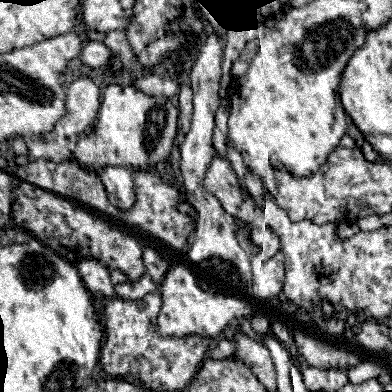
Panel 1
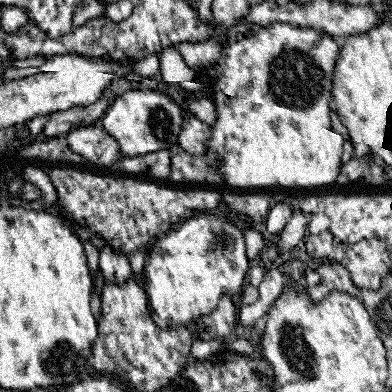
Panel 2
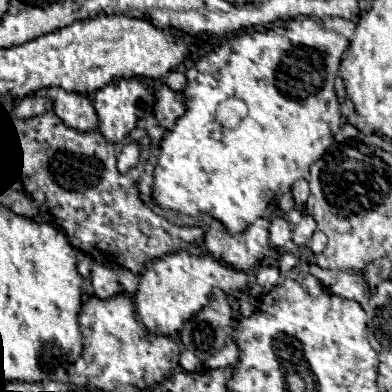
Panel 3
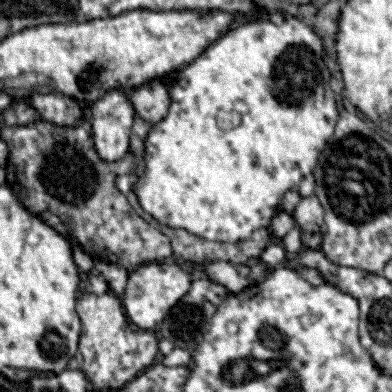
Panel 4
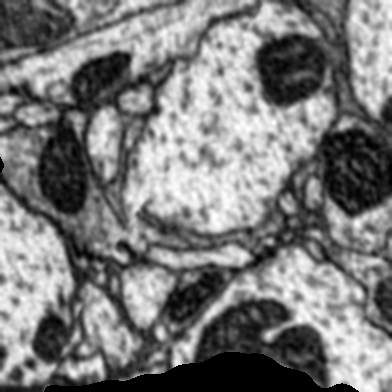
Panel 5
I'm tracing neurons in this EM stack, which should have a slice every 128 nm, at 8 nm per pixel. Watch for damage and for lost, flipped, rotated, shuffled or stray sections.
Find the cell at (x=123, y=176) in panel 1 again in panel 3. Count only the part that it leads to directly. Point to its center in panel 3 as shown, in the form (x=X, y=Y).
(x=76, y=111)

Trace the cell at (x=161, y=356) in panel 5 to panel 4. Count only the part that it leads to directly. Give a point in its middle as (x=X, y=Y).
(x=179, y=357)

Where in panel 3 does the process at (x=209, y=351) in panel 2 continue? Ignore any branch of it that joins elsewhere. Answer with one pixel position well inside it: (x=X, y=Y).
(x=189, y=362)

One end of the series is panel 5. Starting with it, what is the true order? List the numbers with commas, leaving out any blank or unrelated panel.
5, 4, 3, 2, 1

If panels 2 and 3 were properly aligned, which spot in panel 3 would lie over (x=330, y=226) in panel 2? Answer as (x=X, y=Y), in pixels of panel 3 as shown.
(x=333, y=246)

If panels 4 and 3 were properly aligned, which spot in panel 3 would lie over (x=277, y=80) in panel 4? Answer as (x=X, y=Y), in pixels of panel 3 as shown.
(x=274, y=83)

